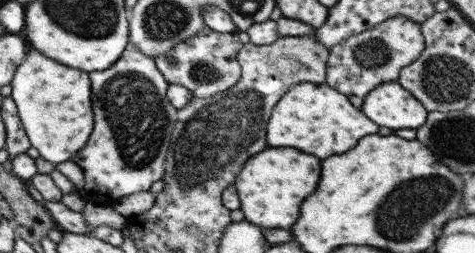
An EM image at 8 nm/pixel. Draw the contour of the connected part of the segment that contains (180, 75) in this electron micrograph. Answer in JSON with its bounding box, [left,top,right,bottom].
[154,27,242,99]

